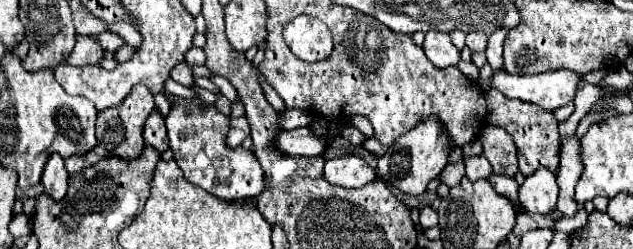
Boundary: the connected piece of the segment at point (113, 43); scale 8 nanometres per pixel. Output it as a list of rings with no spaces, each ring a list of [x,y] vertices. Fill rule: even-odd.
[[[105,31],[105,33],[97,35],[97,39],[101,39],[101,45],[103,45],[107,51],[111,51],[111,53],[115,53],[119,47],[125,45],[123,37],[119,37],[119,35],[111,33],[111,31]]]

